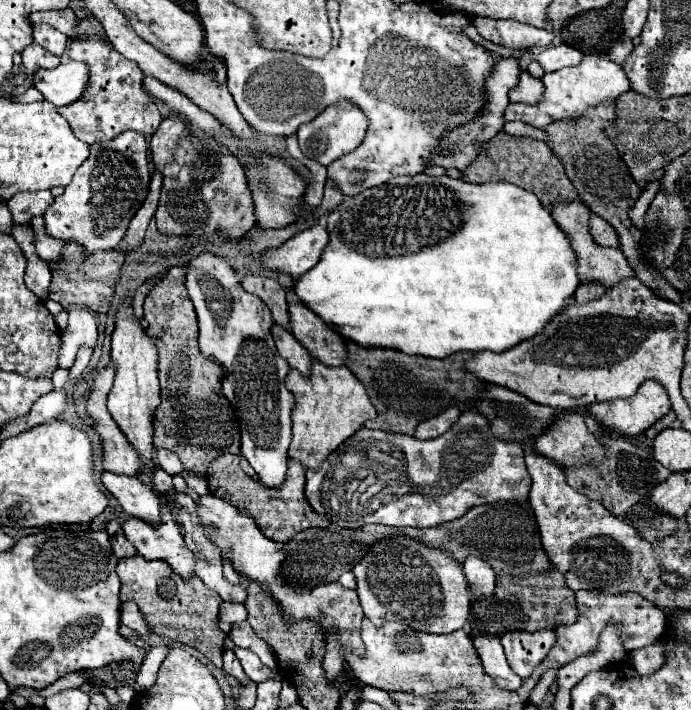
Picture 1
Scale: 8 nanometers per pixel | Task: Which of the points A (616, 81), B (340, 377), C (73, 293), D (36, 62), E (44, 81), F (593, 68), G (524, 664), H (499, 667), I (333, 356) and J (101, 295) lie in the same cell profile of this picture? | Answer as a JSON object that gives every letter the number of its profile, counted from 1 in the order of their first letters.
{"A":1,"B":2,"C":3,"D":4,"E":5,"F":1,"G":6,"H":7,"I":8,"J":3}

